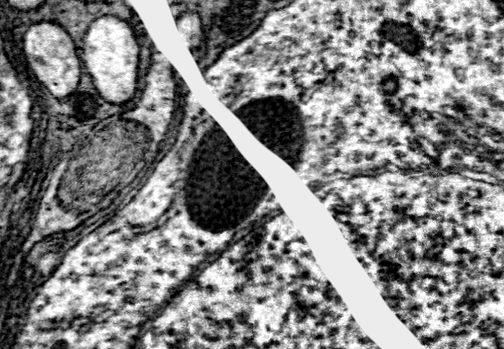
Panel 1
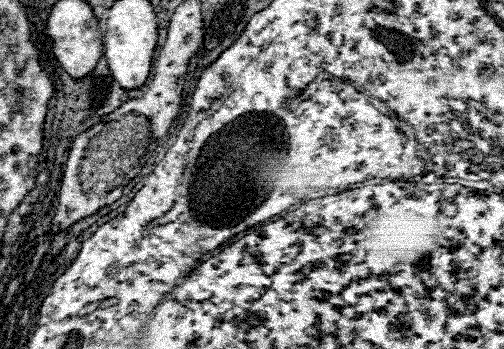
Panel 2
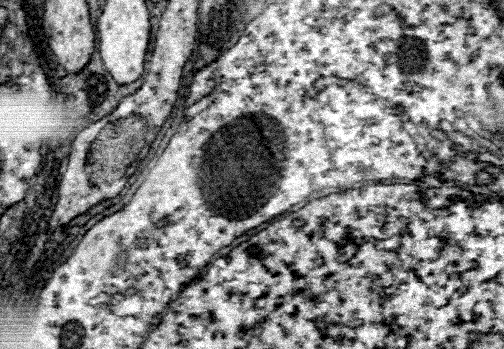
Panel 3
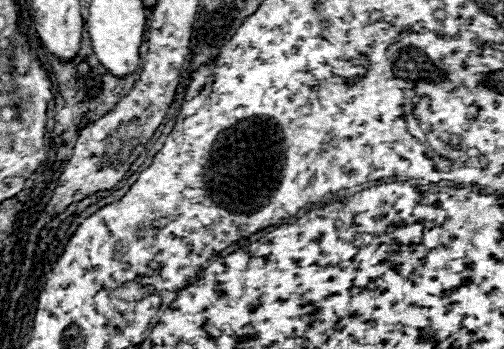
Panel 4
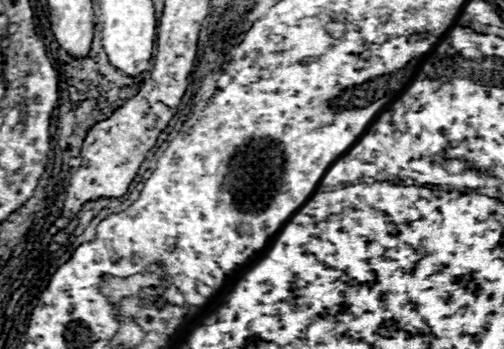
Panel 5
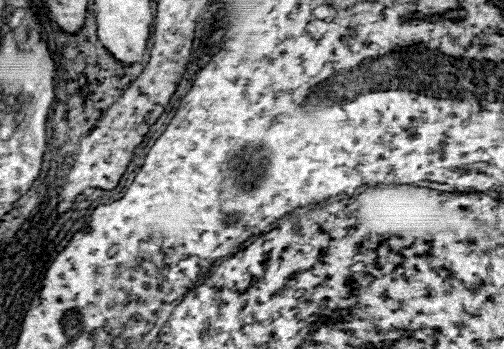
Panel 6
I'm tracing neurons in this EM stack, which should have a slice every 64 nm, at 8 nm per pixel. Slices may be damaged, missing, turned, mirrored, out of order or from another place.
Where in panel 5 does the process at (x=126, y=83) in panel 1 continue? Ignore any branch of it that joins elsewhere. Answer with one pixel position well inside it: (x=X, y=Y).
(x=128, y=17)

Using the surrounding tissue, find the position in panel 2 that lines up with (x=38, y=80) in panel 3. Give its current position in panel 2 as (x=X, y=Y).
(x=41, y=77)

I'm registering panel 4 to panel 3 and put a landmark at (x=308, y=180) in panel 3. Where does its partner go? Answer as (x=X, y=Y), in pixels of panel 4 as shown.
(x=311, y=182)

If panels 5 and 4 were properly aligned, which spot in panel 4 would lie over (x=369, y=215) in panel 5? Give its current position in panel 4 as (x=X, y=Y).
(x=373, y=221)

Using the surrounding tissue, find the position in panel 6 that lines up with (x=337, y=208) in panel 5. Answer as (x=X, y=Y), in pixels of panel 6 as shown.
(x=345, y=213)

